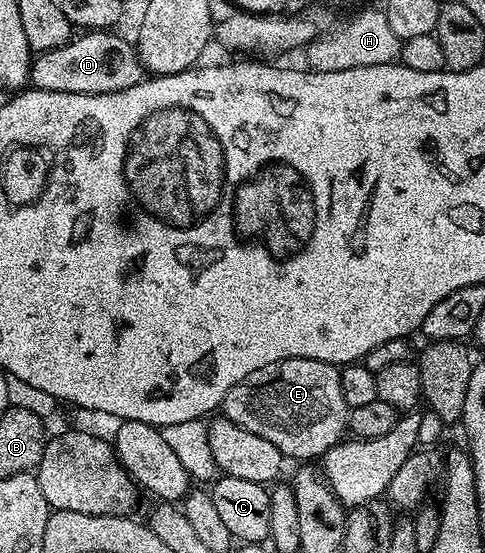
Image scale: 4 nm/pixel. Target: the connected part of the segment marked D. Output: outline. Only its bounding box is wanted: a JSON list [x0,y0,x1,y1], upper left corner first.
[30,30,144,94]

